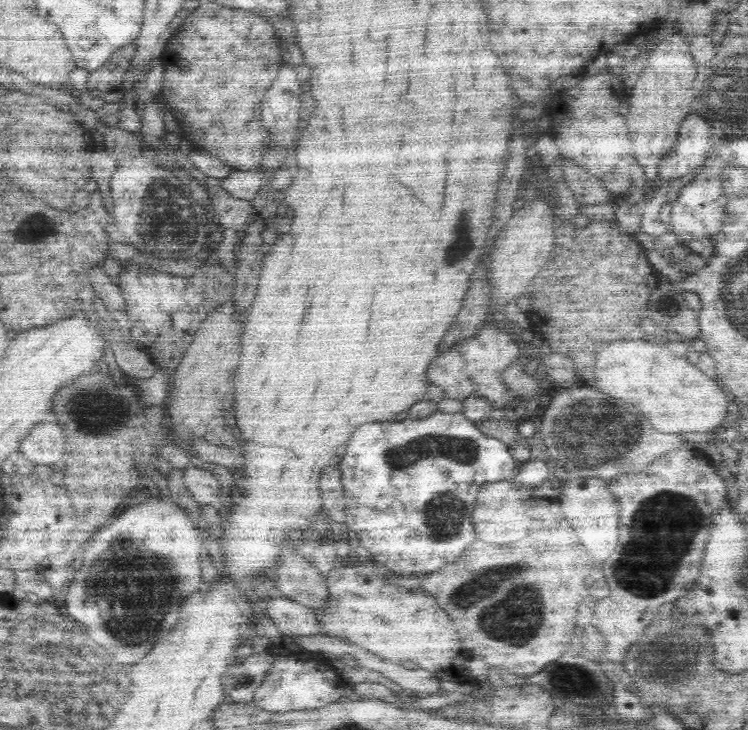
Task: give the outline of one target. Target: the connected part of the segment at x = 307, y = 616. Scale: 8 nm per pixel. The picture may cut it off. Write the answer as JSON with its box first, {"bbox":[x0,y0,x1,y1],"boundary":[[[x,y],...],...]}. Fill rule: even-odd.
{"bbox":[264,598,324,636],"boundary":[[[272,598],[264,600],[268,604],[266,614],[272,618],[274,624],[278,624],[283,636],[316,636],[324,635],[322,623],[312,609],[300,606],[300,603],[286,598]]]}

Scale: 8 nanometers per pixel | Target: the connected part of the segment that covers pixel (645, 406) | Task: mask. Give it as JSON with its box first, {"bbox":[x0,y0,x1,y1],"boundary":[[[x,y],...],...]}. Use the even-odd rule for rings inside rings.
{"bbox":[596,340,730,434],"boundary":[[[618,340],[618,342],[612,342],[612,344],[608,344],[606,348],[602,348],[600,350],[600,354],[598,354],[598,360],[596,360],[596,384],[598,384],[598,388],[602,390],[602,392],[606,392],[606,394],[610,394],[612,398],[620,398],[620,400],[624,400],[624,402],[630,402],[630,404],[634,404],[646,418],[648,418],[648,422],[652,424],[652,428],[656,430],[656,432],[661,433],[674,433],[674,434],[685,434],[687,432],[711,432],[713,428],[716,428],[719,425],[728,423],[727,408],[730,403],[730,398],[727,395],[727,391],[725,388],[719,383],[715,378],[710,378],[708,375],[698,370],[696,366],[692,366],[688,360],[686,360],[686,356],[684,358],[674,358],[666,348],[662,348],[662,346],[658,346],[659,340],[656,340],[656,344],[644,344],[644,340]]]}

